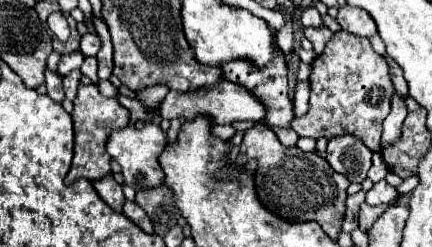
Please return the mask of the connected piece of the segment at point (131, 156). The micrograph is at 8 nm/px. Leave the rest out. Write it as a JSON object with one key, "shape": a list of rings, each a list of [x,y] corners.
{"shape":[[[147,122],[141,130],[137,130],[135,126],[125,126],[125,128],[115,130],[109,136],[107,150],[109,150],[111,158],[121,164],[125,184],[131,186],[135,192],[141,192],[141,190],[151,190],[153,186],[163,186],[165,184],[165,172],[161,170],[159,156],[165,150],[167,144],[169,144],[167,132],[161,126],[157,126],[153,122]]]}

